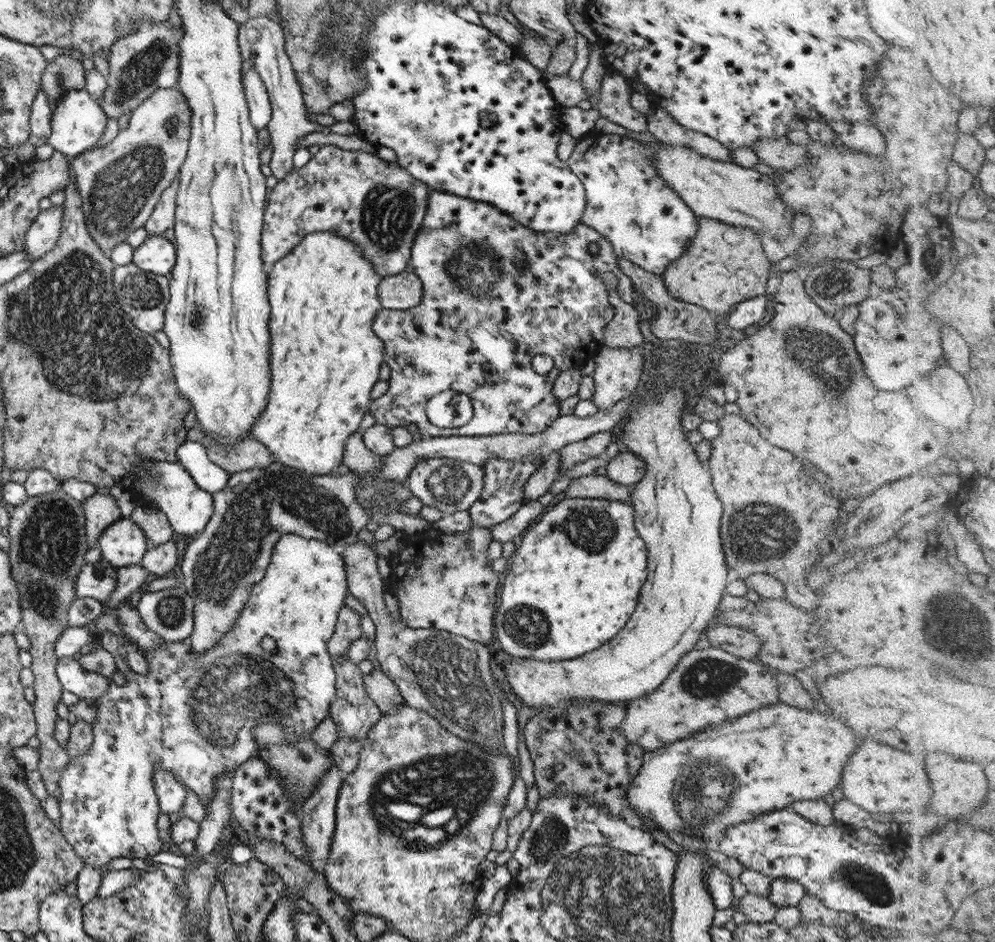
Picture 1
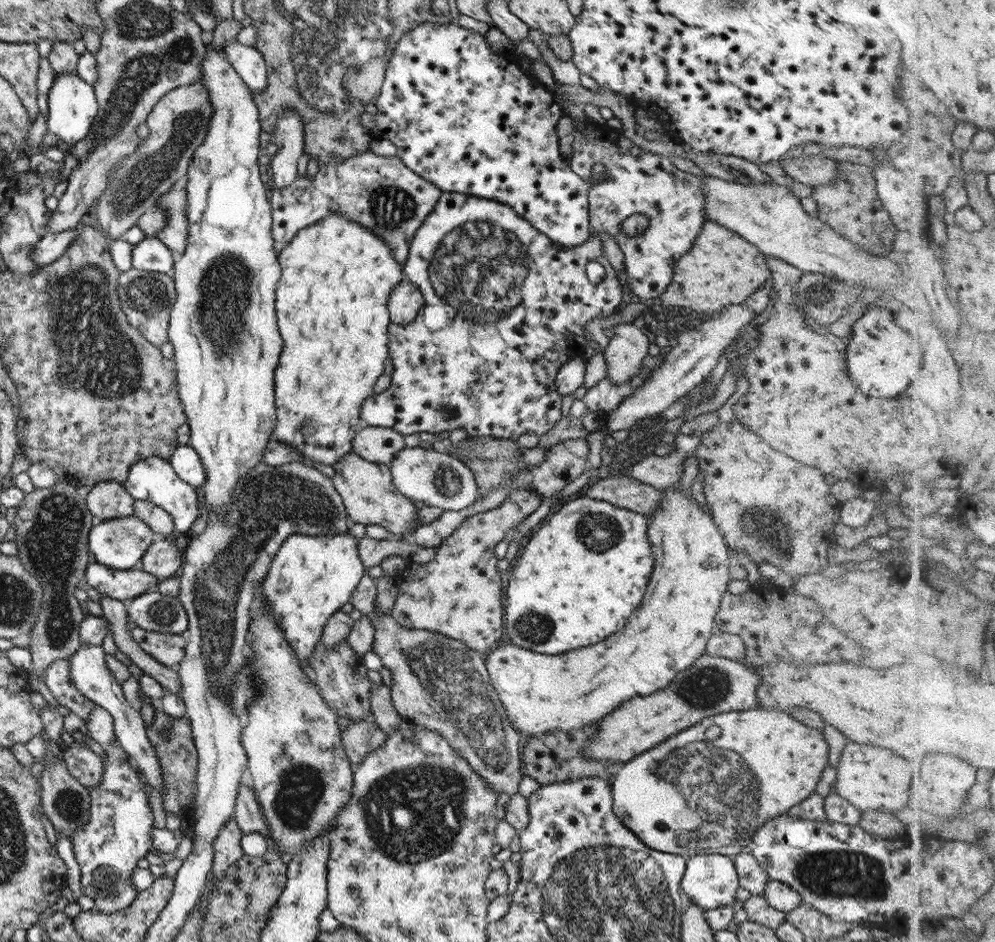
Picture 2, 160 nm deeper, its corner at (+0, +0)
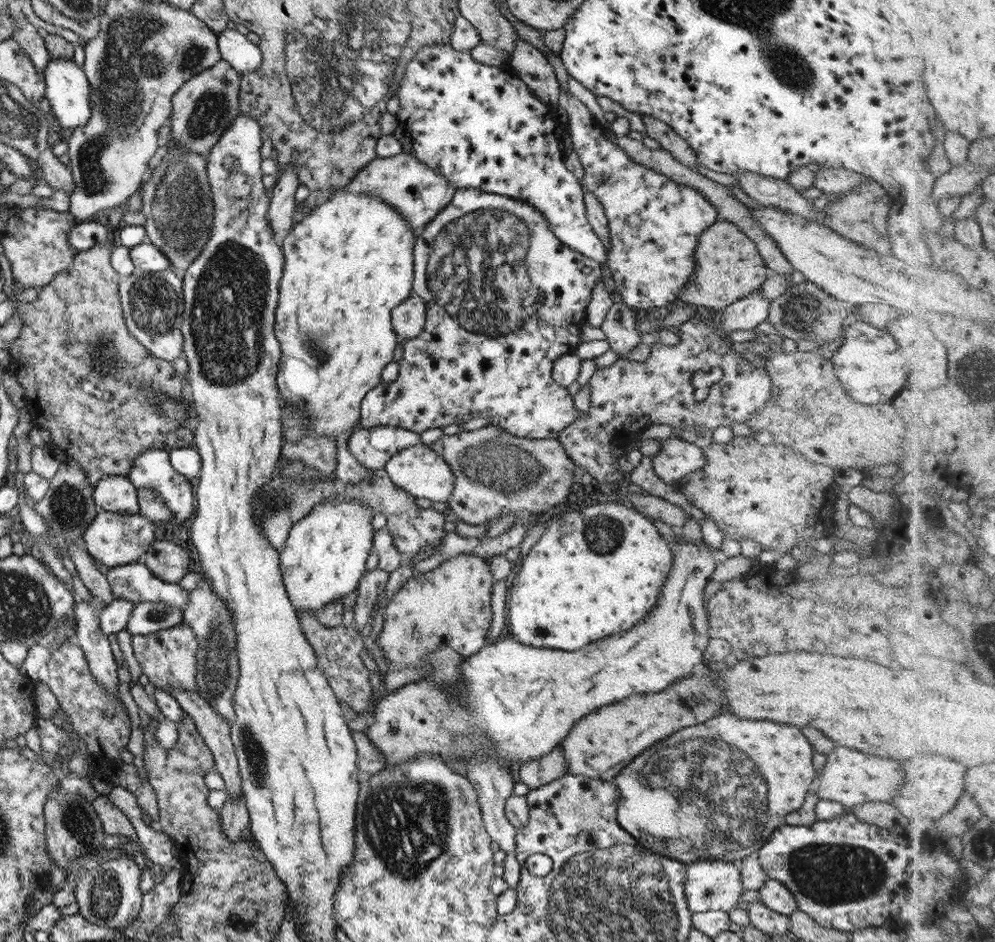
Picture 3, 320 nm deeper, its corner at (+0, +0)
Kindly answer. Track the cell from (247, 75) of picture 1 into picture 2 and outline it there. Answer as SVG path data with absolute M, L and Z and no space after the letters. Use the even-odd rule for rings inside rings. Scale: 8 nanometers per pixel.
M235 39L225 44L222 51L226 61L248 86L251 94L260 93L265 88L266 66L262 54L257 49L241 44Z

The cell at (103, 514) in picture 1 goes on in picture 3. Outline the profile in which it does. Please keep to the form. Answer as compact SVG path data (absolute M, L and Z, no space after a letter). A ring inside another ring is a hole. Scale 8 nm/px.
M106 476L92 487L92 499L97 509L115 511L126 515L137 515L137 490L123 476Z

